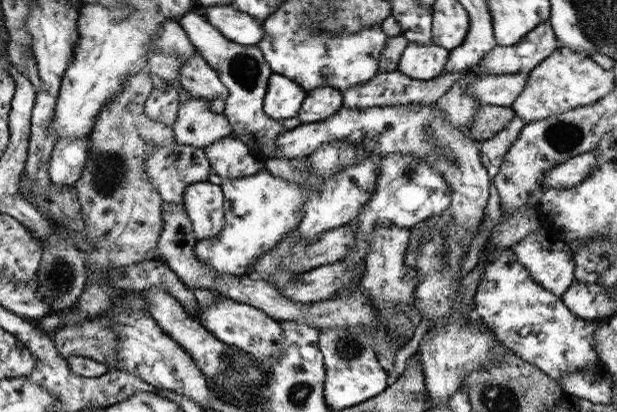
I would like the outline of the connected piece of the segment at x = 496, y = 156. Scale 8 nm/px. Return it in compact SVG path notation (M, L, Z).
M516 115L492 139L481 142L480 159L482 159L482 166L486 167L491 177L495 177L501 171L504 156L512 147L513 142L518 139L525 124L522 118Z

